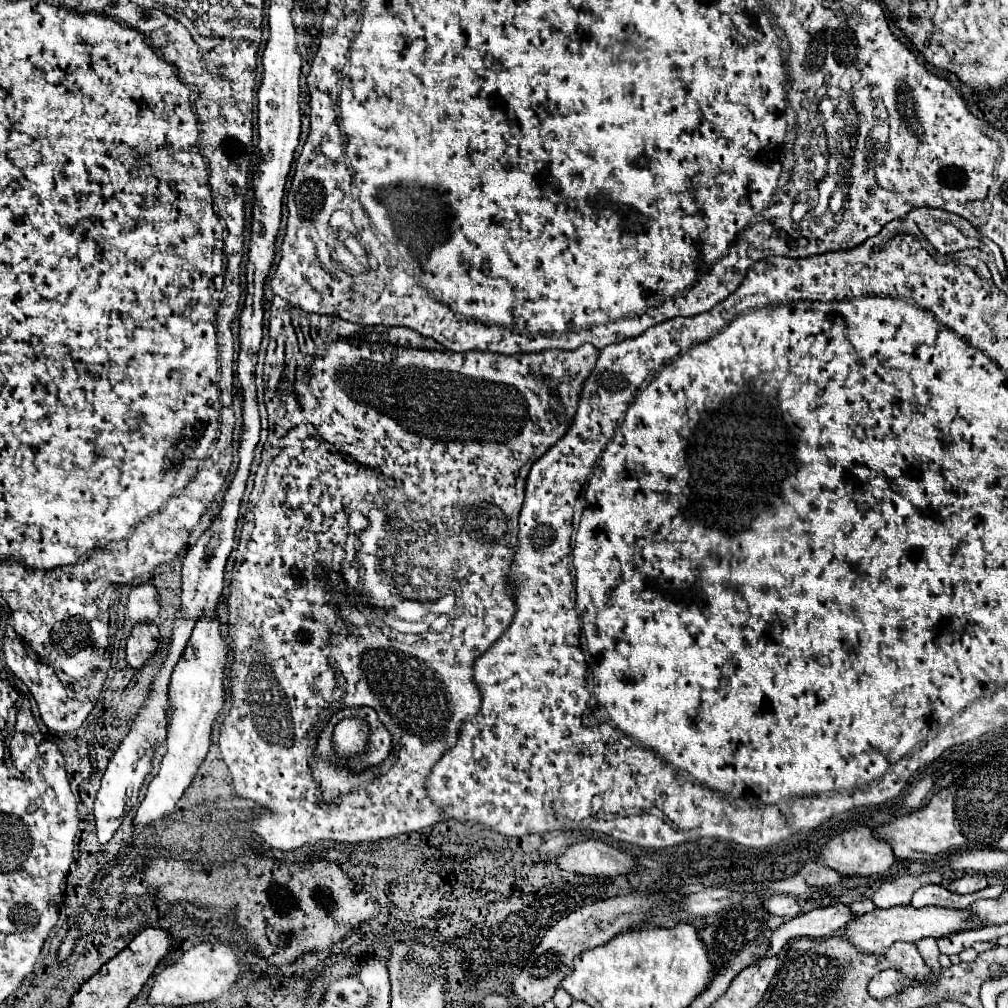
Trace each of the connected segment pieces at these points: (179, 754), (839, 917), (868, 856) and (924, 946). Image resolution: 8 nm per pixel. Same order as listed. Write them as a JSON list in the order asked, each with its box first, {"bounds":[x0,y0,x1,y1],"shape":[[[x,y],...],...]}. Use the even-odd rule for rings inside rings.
[{"bounds":[135,619,227,833],"shape":[[[199,619],[191,635],[191,647],[187,655],[177,663],[171,675],[171,701],[173,711],[169,715],[167,729],[167,753],[161,761],[157,777],[147,787],[147,795],[141,801],[135,817],[135,833],[139,833],[147,823],[167,817],[173,813],[175,803],[181,799],[185,789],[191,785],[199,765],[203,763],[211,745],[211,727],[215,717],[223,707],[223,665],[225,665],[227,645],[219,631],[219,619]]]},{"bounds":[765,905,855,957],"shape":[[[829,905],[829,907],[819,907],[809,913],[797,915],[795,919],[785,921],[779,929],[773,931],[771,937],[771,951],[767,951],[765,957],[779,955],[783,947],[791,939],[799,937],[811,937],[811,939],[823,939],[839,933],[851,919],[855,919],[853,911],[847,905]]]},{"bounds":[819,825,895,875],"shape":[[[857,825],[849,831],[835,835],[833,839],[829,839],[819,853],[819,859],[823,859],[823,863],[827,867],[839,871],[841,875],[883,875],[895,863],[895,855],[891,851],[889,843],[875,839],[871,835],[871,829],[863,827],[863,825]]]},{"bounds":[917,939,941,977],"shape":[[[919,939],[917,948],[923,961],[927,963],[927,967],[931,969],[933,977],[939,977],[941,965],[939,965],[939,949],[937,949],[937,941],[935,939]]]}]

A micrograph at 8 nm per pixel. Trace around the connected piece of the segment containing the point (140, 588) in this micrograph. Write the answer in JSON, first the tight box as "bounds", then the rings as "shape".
{"bounds":[127,583,159,623],"shape":[[[151,583],[135,585],[129,591],[127,599],[127,615],[133,623],[143,621],[155,621],[159,615],[159,601],[157,601],[157,589]]]}

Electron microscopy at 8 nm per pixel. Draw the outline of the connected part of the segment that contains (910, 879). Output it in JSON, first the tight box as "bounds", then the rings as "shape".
{"bounds":[871,873,943,909],"shape":[[[923,873],[923,875],[901,875],[897,879],[885,881],[873,895],[871,901],[879,909],[889,909],[895,905],[909,905],[911,895],[929,883],[943,883],[943,877],[939,873]]]}

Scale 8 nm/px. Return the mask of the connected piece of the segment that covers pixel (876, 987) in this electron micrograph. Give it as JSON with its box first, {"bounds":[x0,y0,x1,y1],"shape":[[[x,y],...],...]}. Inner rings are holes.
{"bounds":[869,969,911,999],"shape":[[[885,969],[881,973],[877,973],[871,981],[869,981],[869,995],[875,999],[885,999],[891,997],[895,993],[899,993],[905,985],[909,985],[911,981],[895,969]]]}

